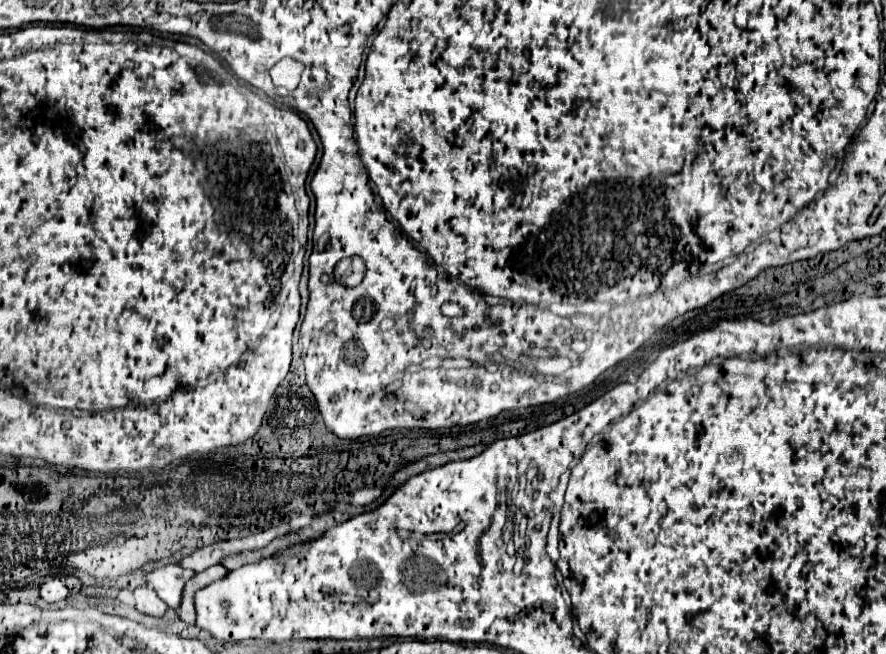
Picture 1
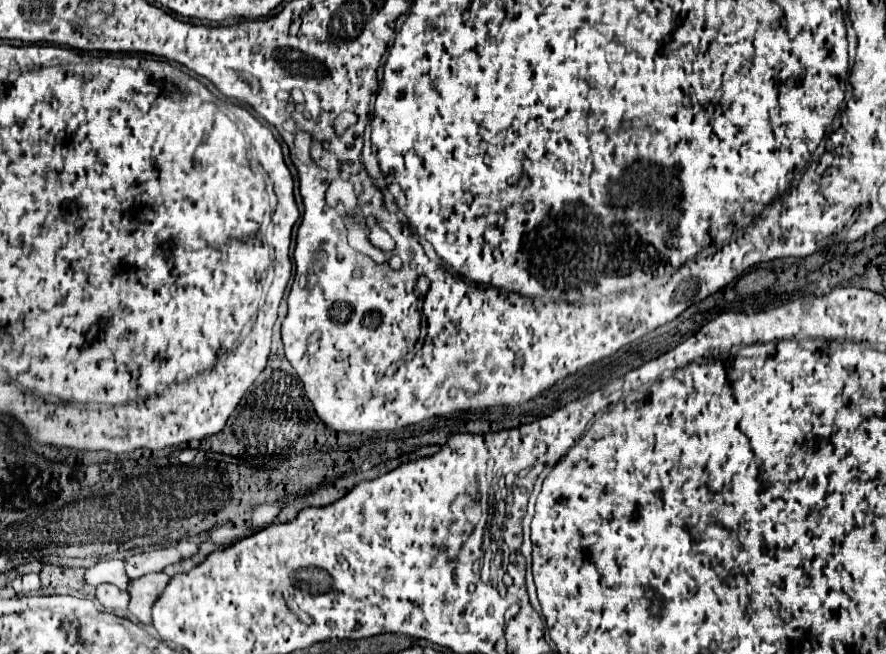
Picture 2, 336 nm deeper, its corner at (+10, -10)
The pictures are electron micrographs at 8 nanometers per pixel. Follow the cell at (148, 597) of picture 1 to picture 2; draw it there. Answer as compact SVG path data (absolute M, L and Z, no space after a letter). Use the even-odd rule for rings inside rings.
M102 584L96 588L96 598L102 602L106 608L116 608L116 610L126 610L128 608L128 592L118 590L116 586Z

